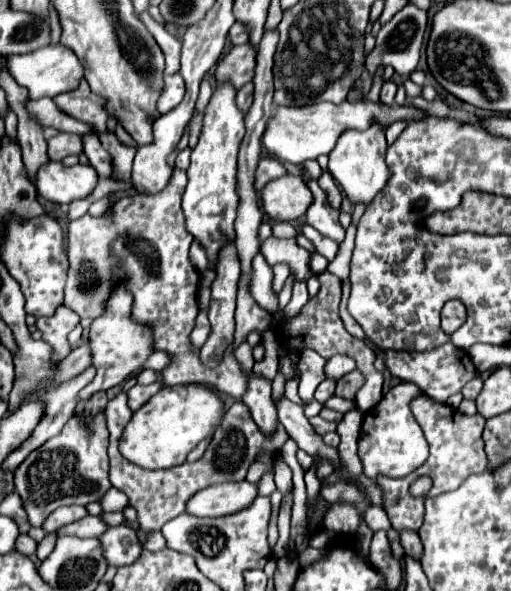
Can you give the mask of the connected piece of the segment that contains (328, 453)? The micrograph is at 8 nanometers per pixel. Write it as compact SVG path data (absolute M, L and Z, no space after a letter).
M282 395L276 401L278 407L278 419L280 425L288 431L288 435L298 443L298 447L310 455L322 455L324 459L332 459L336 463L336 467L340 465L338 461L338 451L334 447L328 447L322 443L322 437L314 433L312 425L308 423L304 411L300 405L292 403L286 395Z

